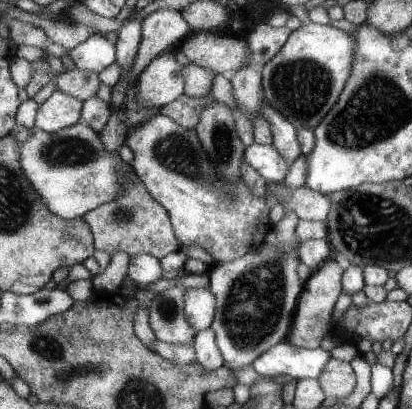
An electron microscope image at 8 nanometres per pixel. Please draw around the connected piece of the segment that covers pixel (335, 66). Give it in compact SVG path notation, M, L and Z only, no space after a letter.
M308 23L290 33L288 42L262 69L266 102L295 129L315 129L334 109L350 79L357 38L328 25Z

